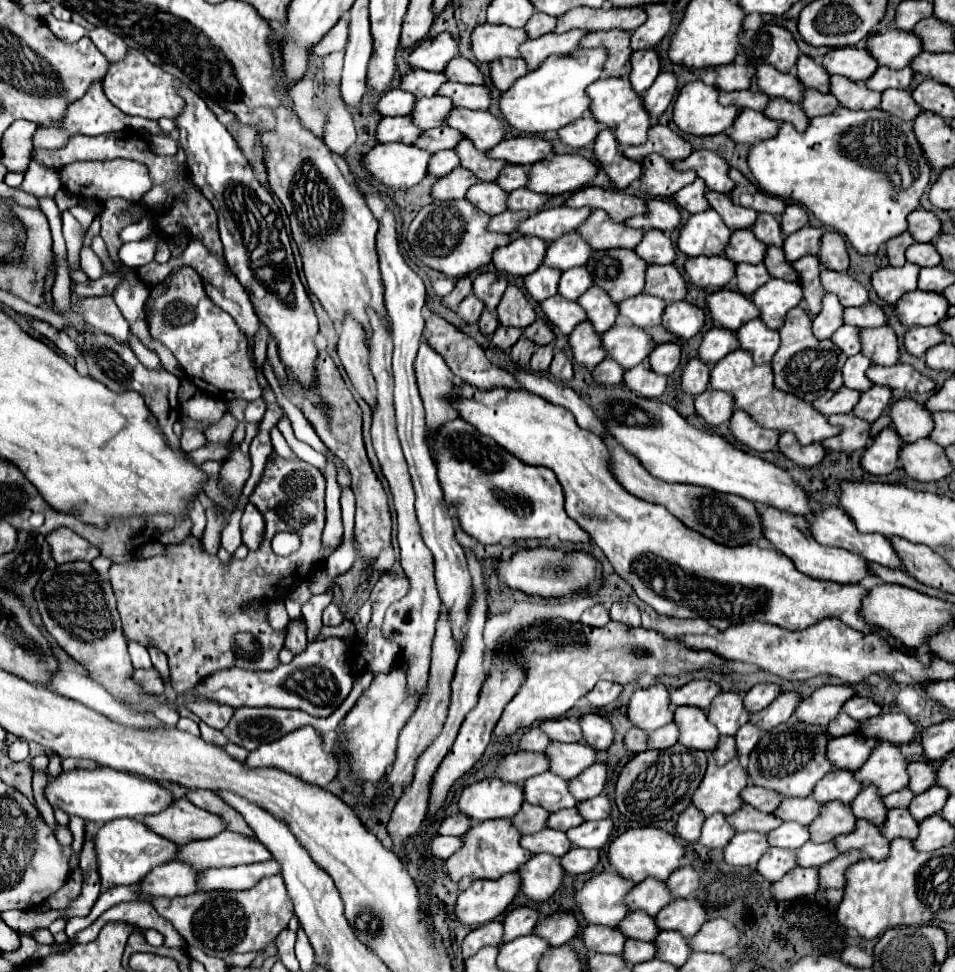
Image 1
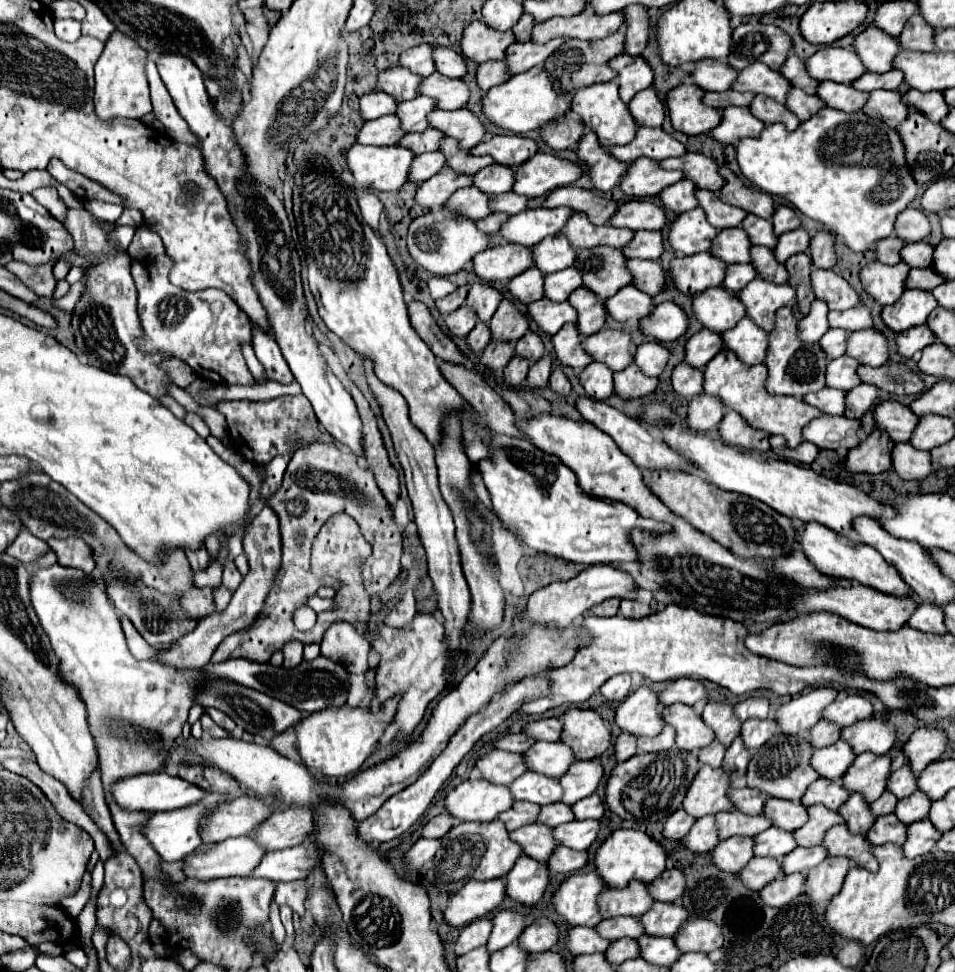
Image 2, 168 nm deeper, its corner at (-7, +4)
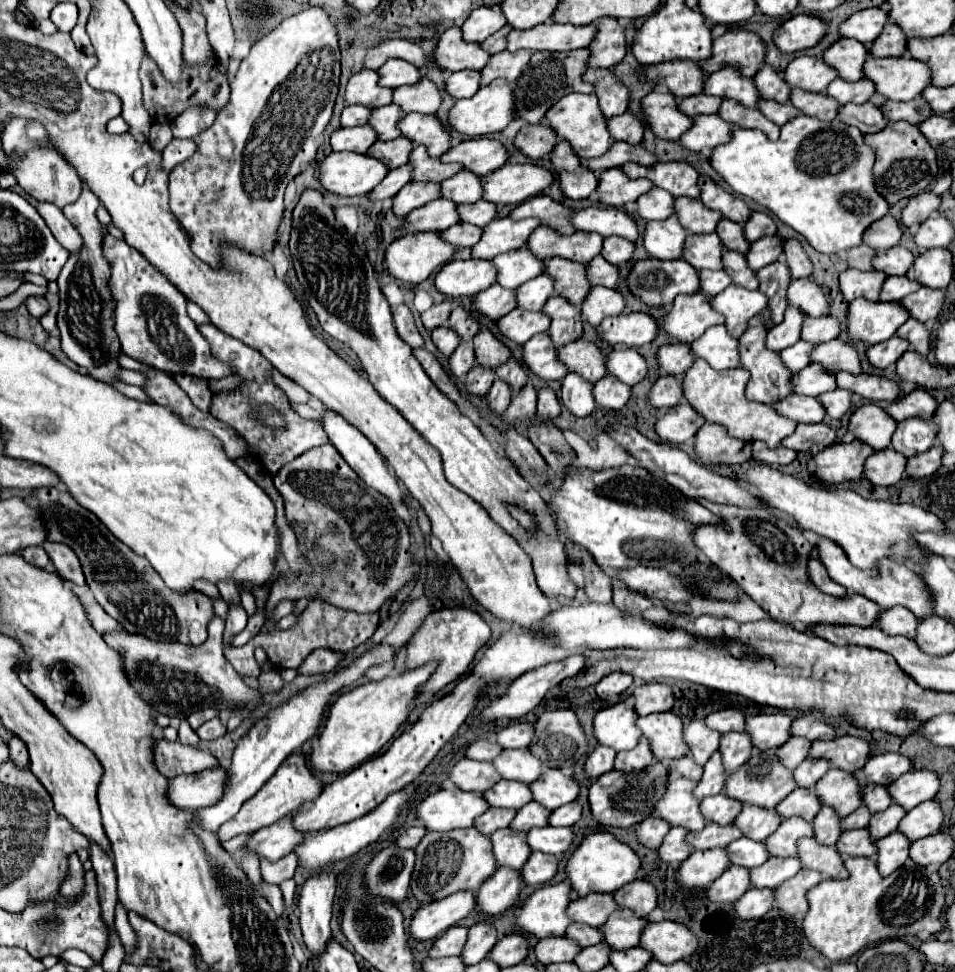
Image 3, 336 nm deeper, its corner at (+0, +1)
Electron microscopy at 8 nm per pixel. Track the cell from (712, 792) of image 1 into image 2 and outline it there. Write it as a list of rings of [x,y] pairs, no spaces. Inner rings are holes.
[[[702,766],[696,774],[696,780],[688,788],[688,796],[684,798],[682,806],[694,818],[718,814],[722,810],[734,810],[734,804],[728,798],[728,790],[730,776],[722,768]]]

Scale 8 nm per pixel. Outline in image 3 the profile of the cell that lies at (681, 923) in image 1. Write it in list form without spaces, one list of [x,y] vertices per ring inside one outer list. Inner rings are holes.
[[[619,909],[601,925],[599,931],[603,933],[603,943],[607,943],[613,951],[623,951],[639,945],[639,935],[645,923],[645,919],[635,917],[631,911]]]

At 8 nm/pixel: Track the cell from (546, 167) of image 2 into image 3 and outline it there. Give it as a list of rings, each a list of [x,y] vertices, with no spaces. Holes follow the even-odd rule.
[[[505,163],[497,171],[481,177],[483,199],[495,205],[517,205],[539,195],[551,181],[553,175],[543,167]]]

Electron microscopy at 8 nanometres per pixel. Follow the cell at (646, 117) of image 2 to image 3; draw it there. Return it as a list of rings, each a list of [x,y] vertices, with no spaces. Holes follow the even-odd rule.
[[[629,111],[613,119],[607,119],[607,127],[613,141],[625,141],[635,145],[643,139],[643,123],[637,117],[633,117]]]

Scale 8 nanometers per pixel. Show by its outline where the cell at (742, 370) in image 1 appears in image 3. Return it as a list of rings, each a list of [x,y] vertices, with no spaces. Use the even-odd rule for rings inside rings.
[[[695,359],[695,363],[687,369],[683,377],[683,397],[687,403],[709,423],[723,425],[729,437],[745,439],[745,441],[765,441],[767,447],[777,447],[781,439],[795,431],[795,423],[785,419],[773,411],[773,407],[763,403],[751,403],[745,399],[745,385],[749,381],[749,373],[741,367],[729,371],[713,371],[709,363],[703,359]]]

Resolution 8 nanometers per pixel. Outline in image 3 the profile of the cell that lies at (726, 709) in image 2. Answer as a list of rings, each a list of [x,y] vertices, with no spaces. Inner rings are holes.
[[[695,719],[683,729],[683,739],[685,739],[685,743],[689,747],[689,755],[695,759],[695,763],[705,765],[707,759],[717,751],[717,743],[719,743],[721,735],[717,735],[717,731],[709,731],[703,721]]]

